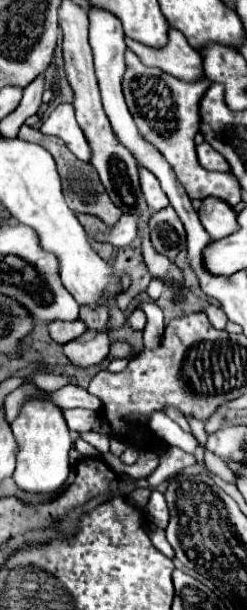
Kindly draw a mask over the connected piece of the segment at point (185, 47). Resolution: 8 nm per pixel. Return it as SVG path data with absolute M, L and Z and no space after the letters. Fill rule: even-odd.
M174 27L168 29L168 43L160 49L146 47L128 37L126 37L126 45L130 51L134 51L140 57L144 65L160 67L168 75L174 75L182 81L196 81L204 77L200 53L194 51L194 47L190 47L186 37Z

